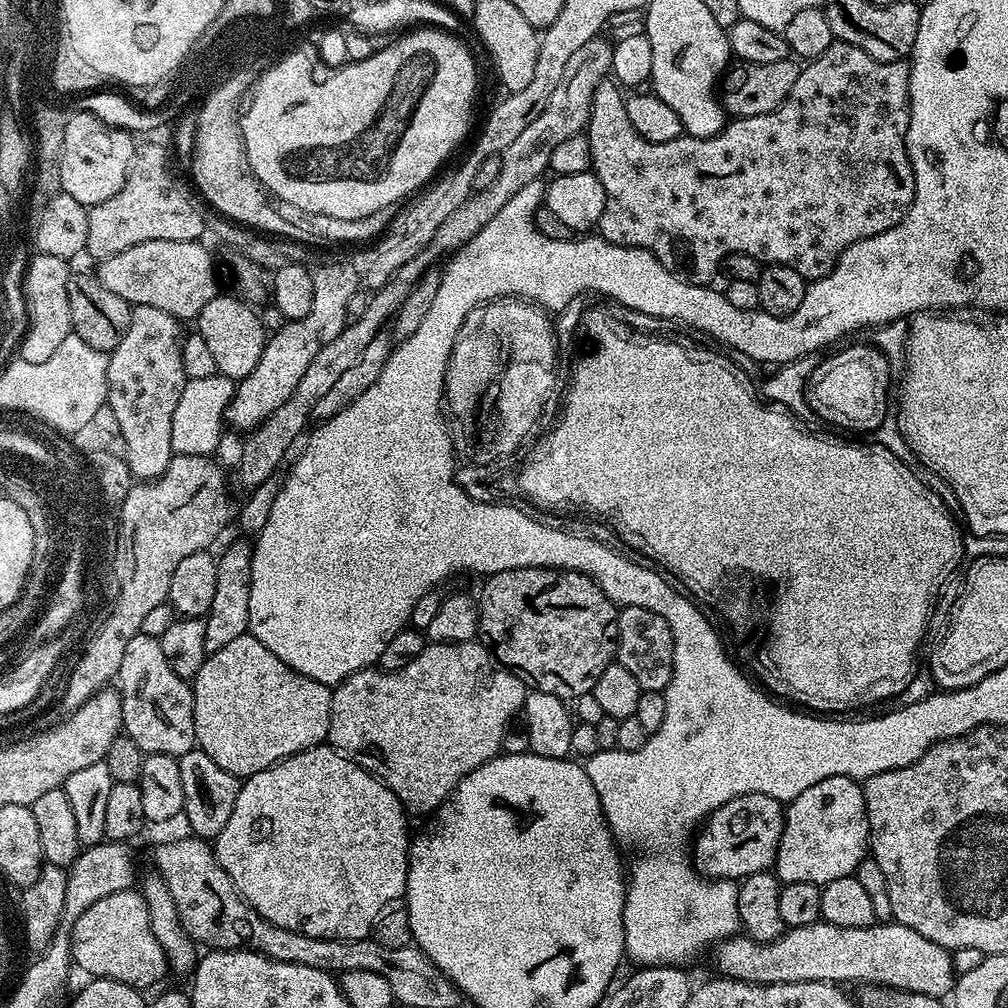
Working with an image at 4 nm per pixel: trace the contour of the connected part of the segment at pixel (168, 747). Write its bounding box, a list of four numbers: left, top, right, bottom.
[118,632,197,758]

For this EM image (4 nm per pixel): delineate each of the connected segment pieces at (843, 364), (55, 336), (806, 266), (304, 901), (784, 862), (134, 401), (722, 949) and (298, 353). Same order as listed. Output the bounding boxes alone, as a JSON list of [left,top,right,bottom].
[[812,342,890,428],[18,254,73,362],[586,40,916,284],[214,742,410,940],[774,776,869,886],[106,305,186,481],[712,918,957,997],[226,264,361,430]]

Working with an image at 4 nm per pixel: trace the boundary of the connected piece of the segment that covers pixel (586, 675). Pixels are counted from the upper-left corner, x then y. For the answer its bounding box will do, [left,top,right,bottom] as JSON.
[478,568,618,702]

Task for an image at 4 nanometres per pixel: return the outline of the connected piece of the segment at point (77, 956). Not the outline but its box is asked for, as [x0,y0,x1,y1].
[70,890,170,990]

